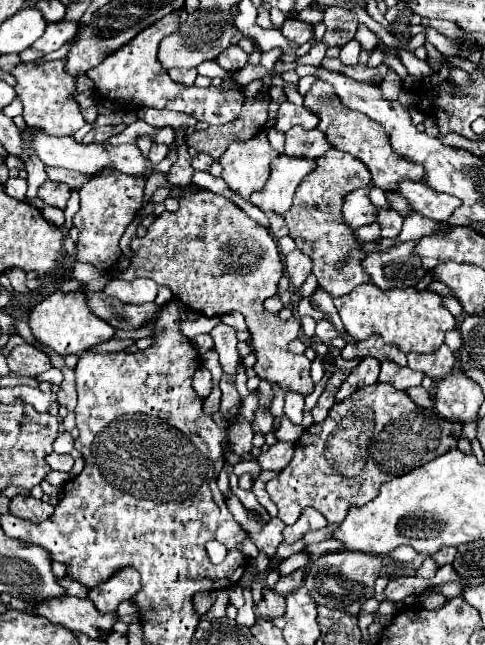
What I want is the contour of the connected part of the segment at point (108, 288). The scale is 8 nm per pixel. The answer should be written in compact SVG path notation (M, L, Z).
M139 278L139 280L131 280L131 282L111 280L105 284L103 292L125 304L147 304L147 302L155 300L157 284L151 278Z

